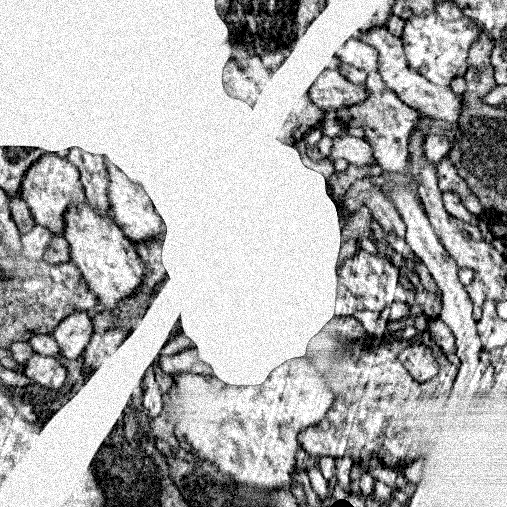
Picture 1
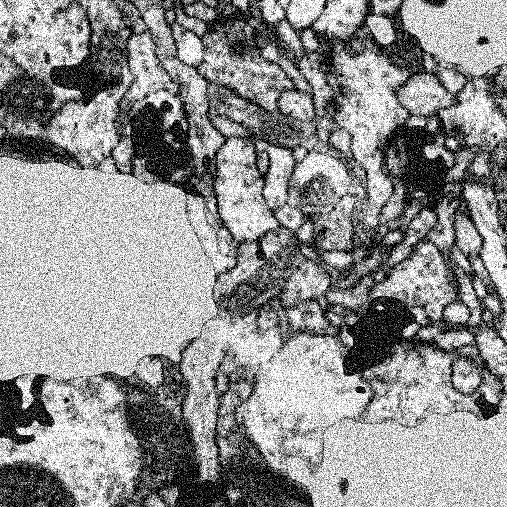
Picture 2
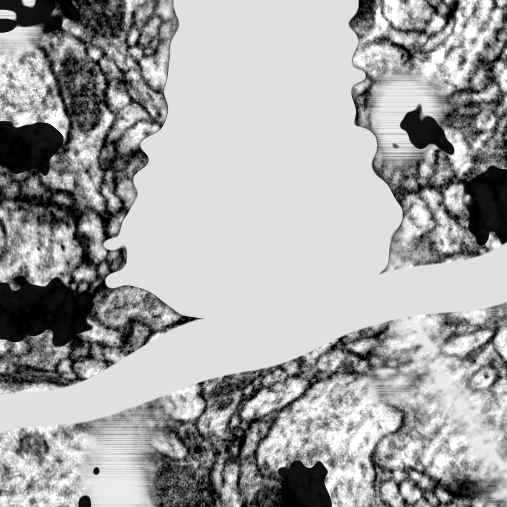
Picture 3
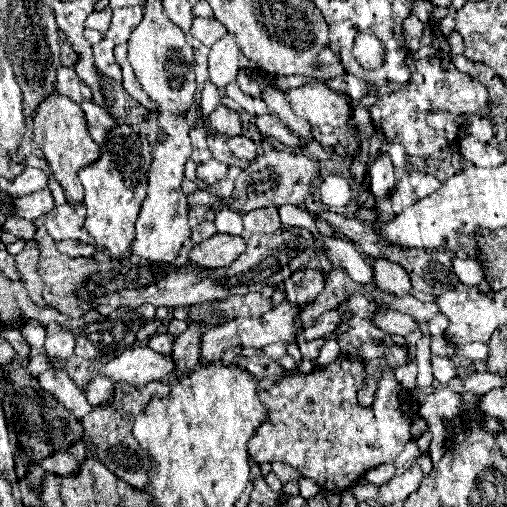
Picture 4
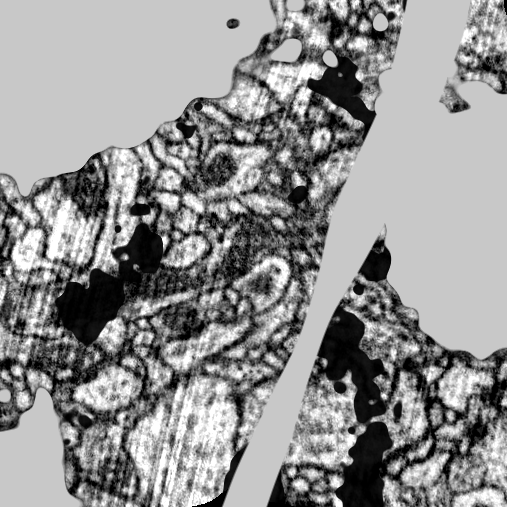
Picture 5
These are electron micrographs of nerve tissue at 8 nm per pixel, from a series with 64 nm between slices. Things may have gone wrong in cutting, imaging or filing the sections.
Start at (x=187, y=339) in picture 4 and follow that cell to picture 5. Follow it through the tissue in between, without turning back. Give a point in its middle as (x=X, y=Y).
(x=159, y=377)

